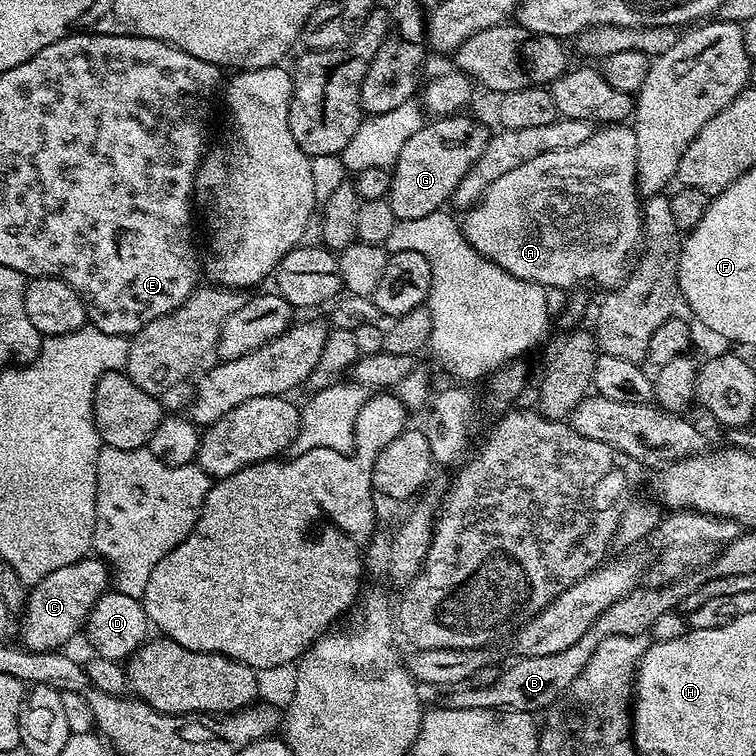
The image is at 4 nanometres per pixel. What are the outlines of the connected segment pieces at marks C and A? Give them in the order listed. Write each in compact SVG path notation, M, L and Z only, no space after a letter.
M85 558L74 562L70 566L62 566L62 570L54 570L54 574L46 574L38 583L31 585L28 600L22 609L24 621L20 624L19 643L30 652L55 652L63 649L67 640L76 636L76 631L83 629L88 623L88 616L98 598L104 595L110 584L110 569L103 559Z
M628 126L601 127L593 131L592 136L586 138L586 142L581 142L578 146L570 146L570 150L554 150L546 154L538 154L538 158L530 158L530 162L522 162L522 166L510 170L510 174L502 174L498 182L494 182L484 191L484 197L467 209L465 216L468 217L463 217L462 220L464 237L478 250L478 254L482 254L487 260L493 260L495 264L502 266L502 270L514 274L516 278L533 280L545 289L560 287L572 290L575 284L584 284L587 280L593 280L596 284L608 284L604 286L615 285L625 275L626 265L642 240L642 204L636 191L636 134L631 127L624 127Z

